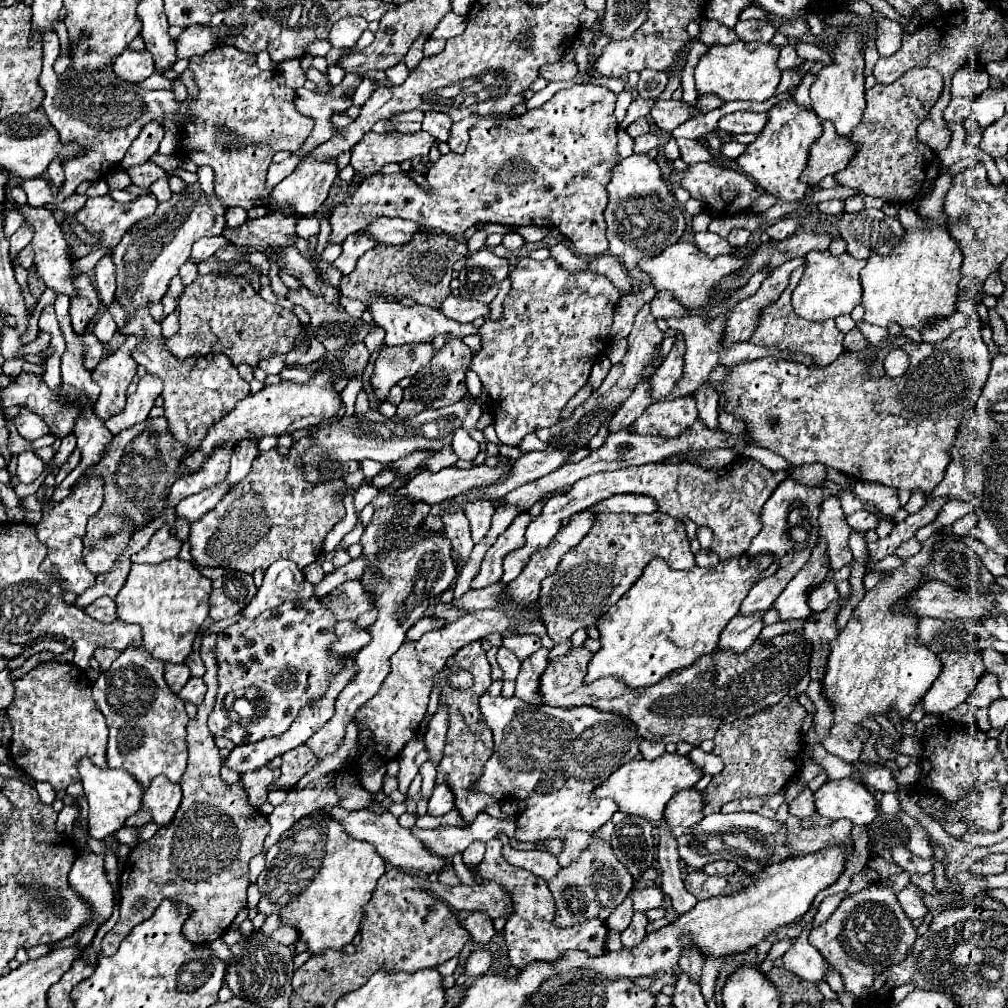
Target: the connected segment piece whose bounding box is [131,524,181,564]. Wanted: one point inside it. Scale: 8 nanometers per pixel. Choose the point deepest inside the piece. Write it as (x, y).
(163, 546)

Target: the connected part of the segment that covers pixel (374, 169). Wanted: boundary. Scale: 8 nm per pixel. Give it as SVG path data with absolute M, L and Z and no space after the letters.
M367 132L351 148L351 166L355 174L373 176L389 162L403 162L417 156L427 156L433 138L427 132L415 134L375 134Z

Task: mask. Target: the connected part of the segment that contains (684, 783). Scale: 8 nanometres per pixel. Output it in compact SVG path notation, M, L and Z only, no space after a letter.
M663 754L655 760L631 760L623 764L619 770L615 770L601 786L597 786L591 794L591 798L613 798L621 812L629 816L641 816L651 822L659 822L663 818L665 804L681 790L693 788L701 780L703 772L695 768L689 758L679 754Z

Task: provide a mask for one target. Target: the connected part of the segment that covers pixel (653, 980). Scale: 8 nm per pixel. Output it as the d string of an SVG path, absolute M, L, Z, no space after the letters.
M657 974L657 976L651 976L651 978L635 978L633 982L635 982L639 988L643 988L643 990L649 990L649 992L653 992L653 994L659 994L665 984L675 984L675 976Z

